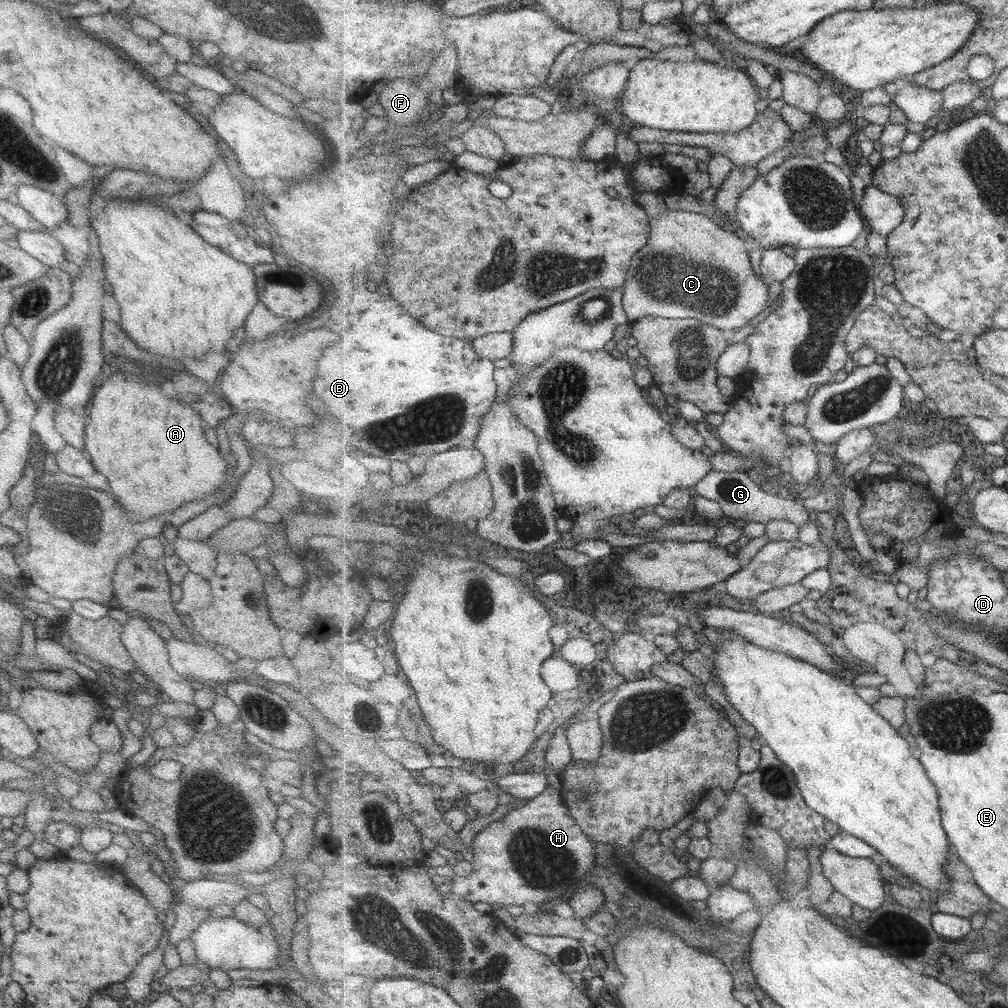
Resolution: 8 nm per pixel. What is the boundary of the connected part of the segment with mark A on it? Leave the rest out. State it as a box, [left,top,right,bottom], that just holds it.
[84,374,229,520]

